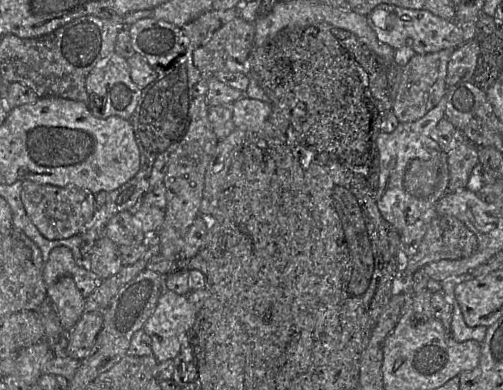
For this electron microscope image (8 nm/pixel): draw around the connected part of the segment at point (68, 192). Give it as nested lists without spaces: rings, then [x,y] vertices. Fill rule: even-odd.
[[[24,180],[20,197],[34,226],[49,240],[80,234],[94,213],[95,194],[76,187],[58,187]]]

